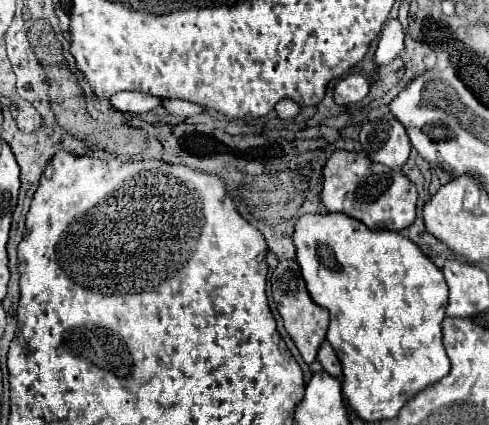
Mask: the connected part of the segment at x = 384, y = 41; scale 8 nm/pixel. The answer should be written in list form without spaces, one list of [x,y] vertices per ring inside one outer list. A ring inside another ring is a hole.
[[[390,19],[380,35],[380,43],[376,49],[376,65],[388,65],[400,51],[404,49],[404,31],[398,19]]]

